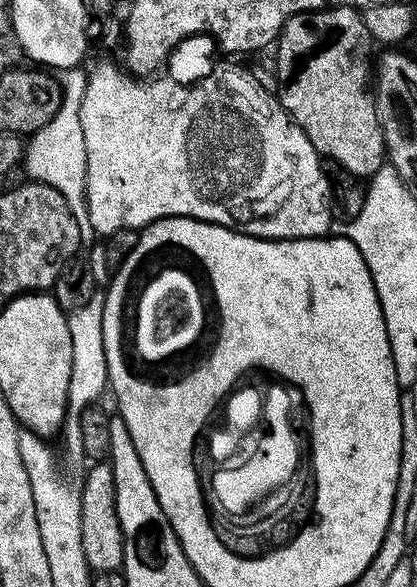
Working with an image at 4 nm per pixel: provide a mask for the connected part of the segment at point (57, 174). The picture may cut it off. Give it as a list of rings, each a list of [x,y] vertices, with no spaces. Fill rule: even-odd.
[[[83,68],[62,71],[61,108],[57,108],[57,116],[53,116],[49,124],[45,124],[26,139],[21,159],[22,169],[27,169],[26,177],[30,181],[49,184],[49,188],[57,188],[57,192],[65,196],[65,204],[69,204],[69,212],[77,216],[83,244],[89,243],[90,238],[96,237],[87,211],[87,157],[85,156],[85,132],[81,132],[81,100],[85,96],[87,75],[88,71]]]

